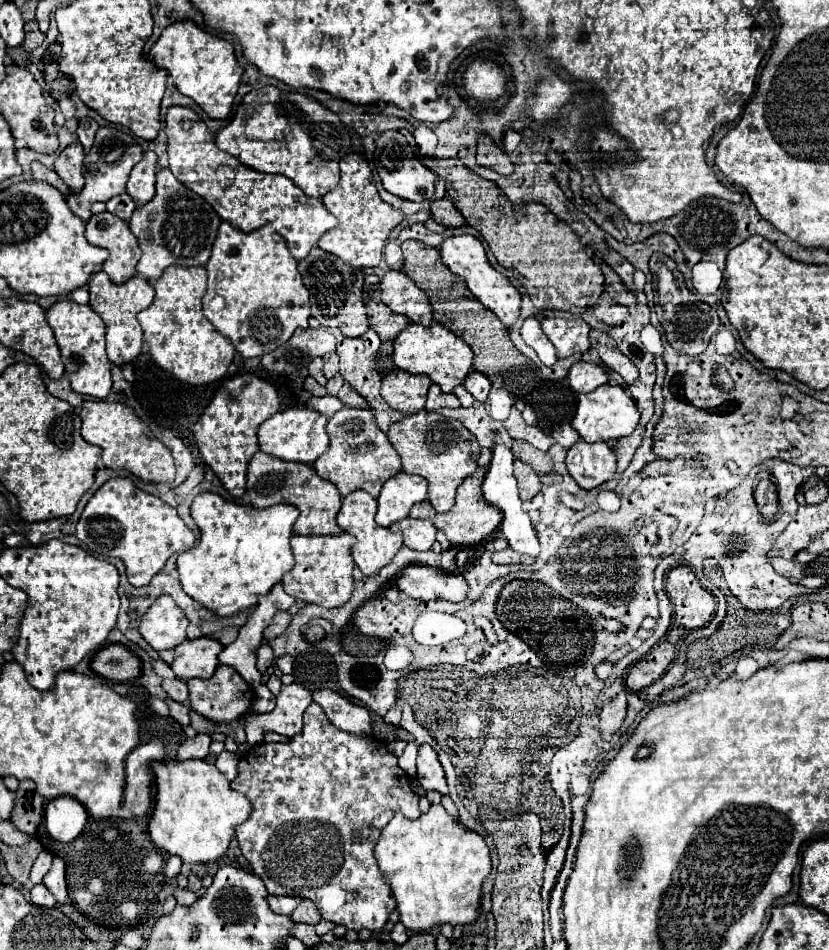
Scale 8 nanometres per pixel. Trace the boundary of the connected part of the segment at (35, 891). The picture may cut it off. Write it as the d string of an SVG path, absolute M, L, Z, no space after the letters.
M38 883L30 889L30 899L32 899L32 903L36 903L40 907L54 907L56 905L54 895L48 891L48 887L44 887L44 883Z

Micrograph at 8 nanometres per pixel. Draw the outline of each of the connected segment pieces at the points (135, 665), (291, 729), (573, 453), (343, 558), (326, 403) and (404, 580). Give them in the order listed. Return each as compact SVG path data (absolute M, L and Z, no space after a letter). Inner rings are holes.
M108 645L94 657L92 671L114 683L122 683L140 675L140 659L124 645Z
M282 685L276 697L276 709L270 713L254 713L244 717L246 741L251 746L261 743L265 731L273 731L294 737L302 731L302 713L312 703L312 693L302 685Z
M578 441L566 455L568 473L582 489L594 489L616 475L616 457L604 441Z
M348 533L336 535L336 537L292 535L292 551L294 551L296 565L282 577L284 591L304 603L314 603L314 605L322 605L322 607L344 605L350 599L352 585L354 585L352 543L356 543L356 539L352 539L352 535L348 535Z
M324 395L324 397L310 397L308 405L312 405L316 411L320 411L322 415L326 415L328 419L340 411L344 407L344 403L338 399L338 397L330 397L330 395Z
M424 565L406 567L406 571L402 571L400 577L396 577L396 587L418 601L446 599L452 603L464 601L470 589L464 575L446 575L440 569Z

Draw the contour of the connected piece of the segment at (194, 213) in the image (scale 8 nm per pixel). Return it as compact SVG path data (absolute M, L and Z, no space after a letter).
M158 169L156 195L138 207L130 219L130 229L142 249L136 271L148 281L156 281L170 265L206 265L220 223L222 221L210 203L176 181L170 169Z

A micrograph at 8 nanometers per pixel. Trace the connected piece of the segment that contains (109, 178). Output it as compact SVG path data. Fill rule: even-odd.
M100 127L98 133L96 133L96 141L94 141L94 145L92 145L92 149L86 155L86 161L84 161L84 179L86 179L86 183L84 183L82 191L70 193L68 199L66 199L72 213L78 215L80 219L88 221L92 203L108 201L116 195L122 195L124 187L128 183L130 171L140 161L140 157L142 157L142 147L134 141L134 137L130 133L126 133L122 129L116 129L116 127Z

